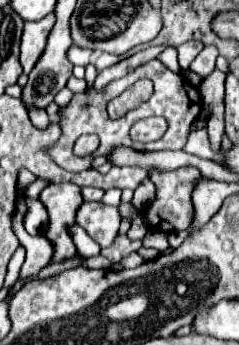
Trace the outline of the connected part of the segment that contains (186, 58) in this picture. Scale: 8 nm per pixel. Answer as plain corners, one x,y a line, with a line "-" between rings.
188,41
188,43
182,43
178,47
178,61
180,61
180,67
186,71
190,67
190,63
196,59
196,55
204,49
204,43
200,41

